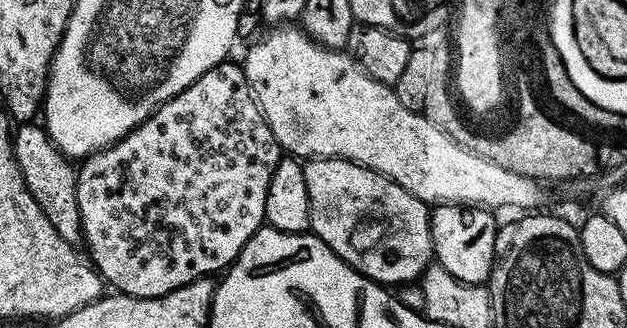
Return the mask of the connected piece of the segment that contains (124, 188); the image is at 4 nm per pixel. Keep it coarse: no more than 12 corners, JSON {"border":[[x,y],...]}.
{"border":[[215,64],[76,174],[87,259],[158,298],[265,227],[282,149]]}

